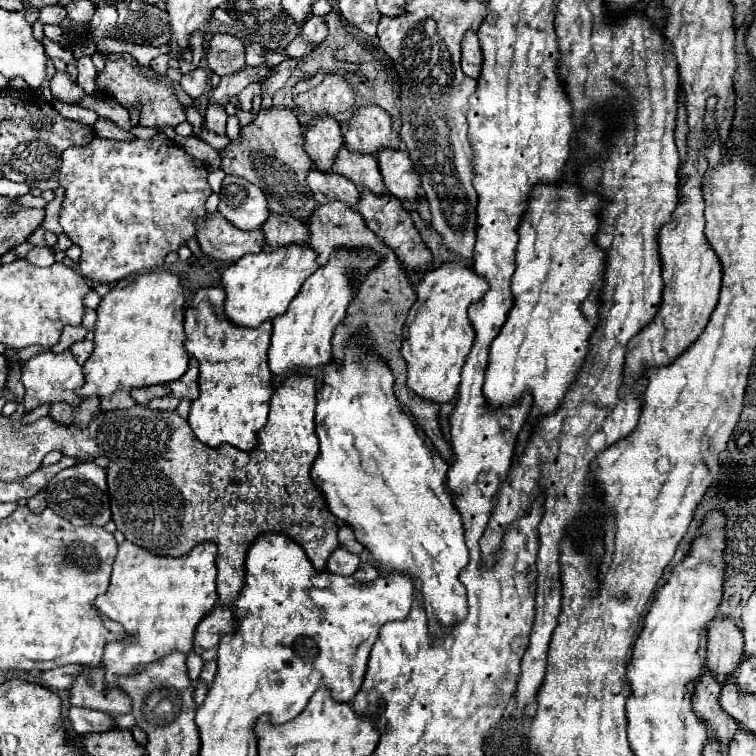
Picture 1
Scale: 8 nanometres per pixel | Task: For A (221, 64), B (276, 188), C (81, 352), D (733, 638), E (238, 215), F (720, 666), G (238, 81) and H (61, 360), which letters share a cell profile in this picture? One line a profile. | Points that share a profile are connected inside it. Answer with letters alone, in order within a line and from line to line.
A
B
C
D F
E
G
H

